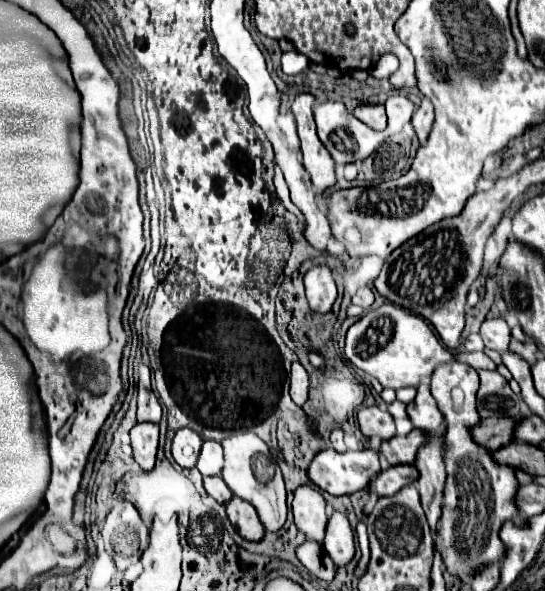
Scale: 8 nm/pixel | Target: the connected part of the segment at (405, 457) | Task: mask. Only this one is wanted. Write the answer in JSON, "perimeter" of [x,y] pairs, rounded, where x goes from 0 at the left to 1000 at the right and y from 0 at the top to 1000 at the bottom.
{"perimeter":[[[760,724],[745,738],[723,738],[716,745],[705,745],[697,755],[697,768],[708,772],[716,788],[749,785],[763,778],[763,768],[778,755],[778,748],[785,748],[785,734],[778,728]]]}

